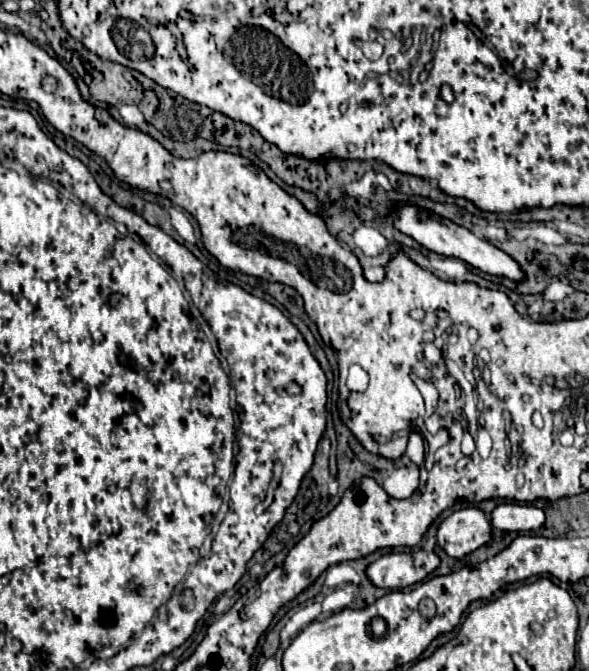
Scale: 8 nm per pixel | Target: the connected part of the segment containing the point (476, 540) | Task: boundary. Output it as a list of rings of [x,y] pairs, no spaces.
[[[467,508],[453,512],[445,518],[437,530],[439,546],[453,558],[463,558],[491,540],[491,518],[483,510],[471,508],[467,520]]]

